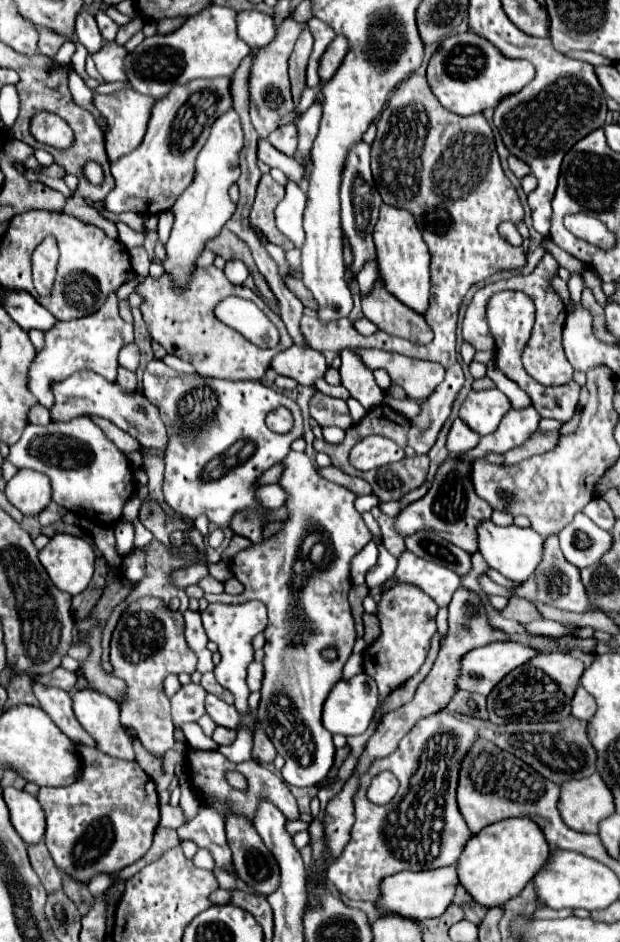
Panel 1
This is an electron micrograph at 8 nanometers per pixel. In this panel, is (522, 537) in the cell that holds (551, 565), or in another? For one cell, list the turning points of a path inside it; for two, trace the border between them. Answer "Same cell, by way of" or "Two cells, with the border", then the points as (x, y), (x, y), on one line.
Two cells, with the border (520, 584), (528, 580), (536, 571), (536, 568), (539, 568), (540, 562), (543, 560), (545, 539)

